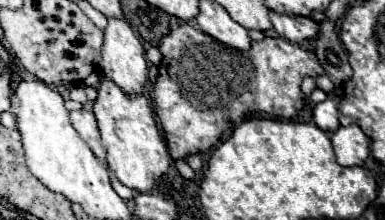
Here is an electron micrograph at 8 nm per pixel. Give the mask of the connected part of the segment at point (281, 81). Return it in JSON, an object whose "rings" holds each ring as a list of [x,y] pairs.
{"rings":[[[182,24],[180,28],[164,36],[158,48],[162,52],[162,62],[158,66],[158,80],[154,84],[156,116],[160,118],[168,152],[172,154],[174,160],[178,158],[186,160],[190,152],[208,150],[212,144],[216,144],[222,138],[224,132],[232,128],[236,120],[240,122],[250,114],[294,118],[304,106],[304,94],[300,90],[302,78],[324,74],[322,64],[312,52],[302,50],[298,44],[292,44],[280,36],[276,38],[266,36],[260,42],[252,42],[248,50],[236,50],[204,34],[200,28]]]}

